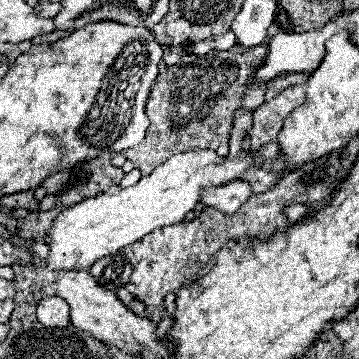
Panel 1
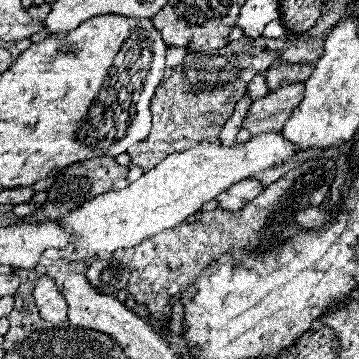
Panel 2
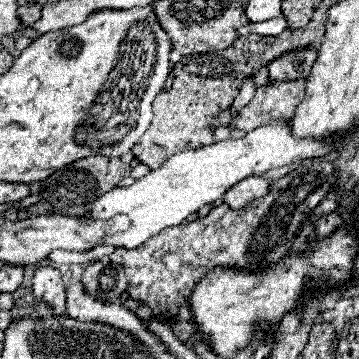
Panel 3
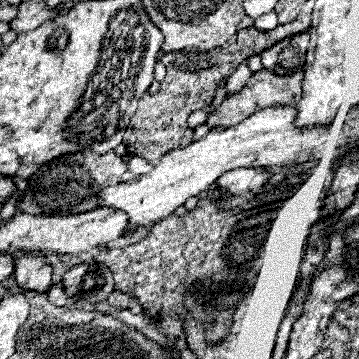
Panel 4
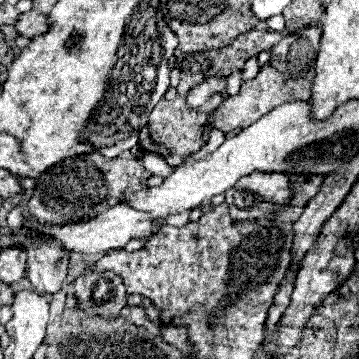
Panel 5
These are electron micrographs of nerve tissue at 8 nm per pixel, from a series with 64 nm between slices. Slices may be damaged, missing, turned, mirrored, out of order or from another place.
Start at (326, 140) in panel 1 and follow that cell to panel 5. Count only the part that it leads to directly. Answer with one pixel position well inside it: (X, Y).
(358, 55)

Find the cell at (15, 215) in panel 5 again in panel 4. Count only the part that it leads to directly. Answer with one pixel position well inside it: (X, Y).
(7, 212)

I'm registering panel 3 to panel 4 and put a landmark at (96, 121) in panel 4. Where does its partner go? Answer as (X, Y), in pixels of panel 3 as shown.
(110, 125)

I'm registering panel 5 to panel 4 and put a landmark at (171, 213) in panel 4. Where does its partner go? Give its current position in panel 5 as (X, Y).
(183, 217)

